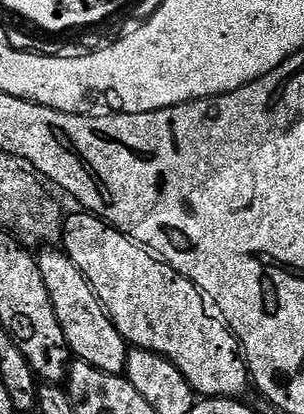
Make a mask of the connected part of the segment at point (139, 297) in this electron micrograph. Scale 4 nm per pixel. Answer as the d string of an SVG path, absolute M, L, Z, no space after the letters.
M75 210L64 219L61 248L73 266L85 274L113 326L131 348L144 348L173 362L200 397L244 395L242 392L249 388L249 373L239 340L222 319L212 315L208 301L192 280L163 263L142 244L104 224L98 216L82 210Z

